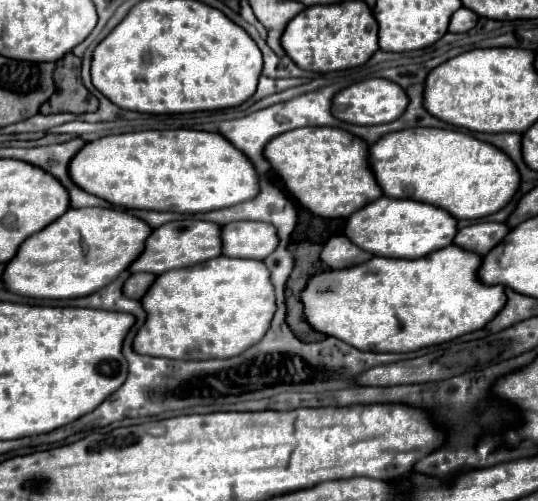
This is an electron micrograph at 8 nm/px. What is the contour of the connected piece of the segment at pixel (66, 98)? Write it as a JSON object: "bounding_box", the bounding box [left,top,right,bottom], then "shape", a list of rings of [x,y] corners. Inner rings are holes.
{"bounding_box":[42,52,98,114],"shape":[[[72,52],[56,62],[54,70],[56,92],[42,108],[60,108],[60,112],[72,112],[72,114],[96,112],[98,100],[82,84],[80,64],[82,60]]]}

